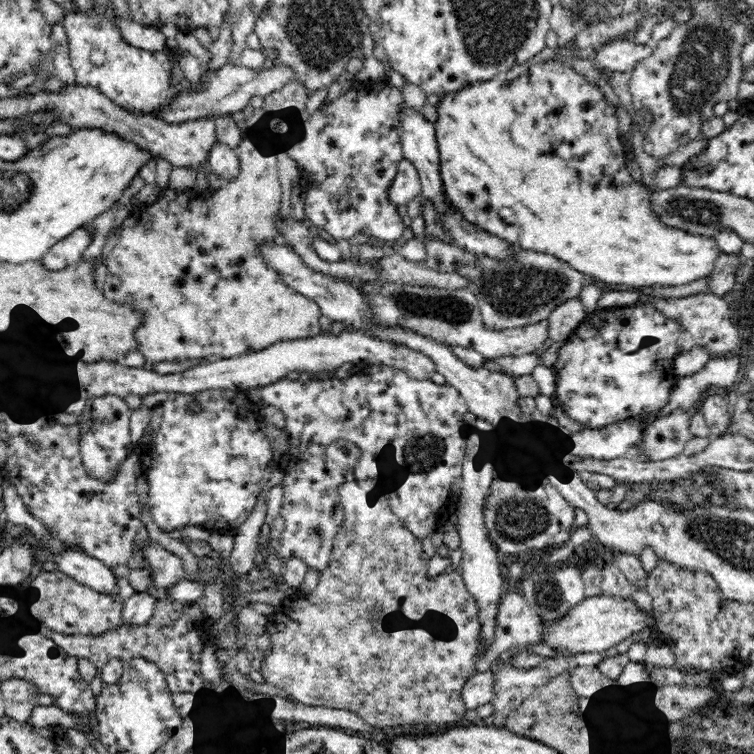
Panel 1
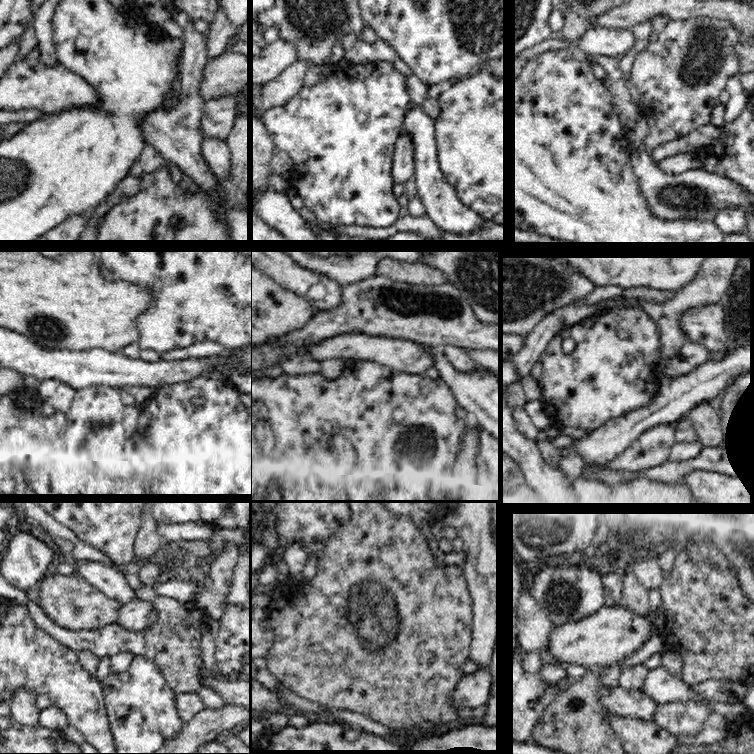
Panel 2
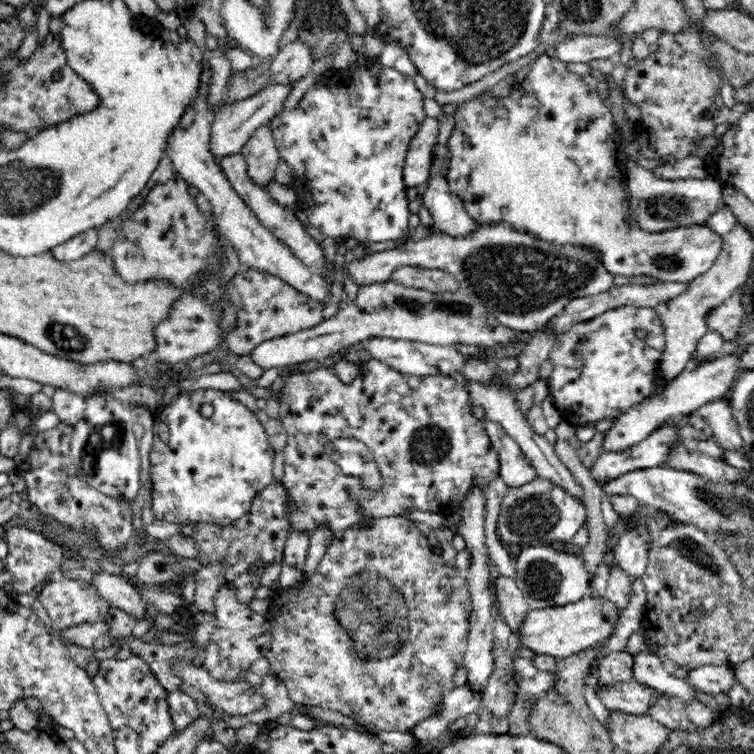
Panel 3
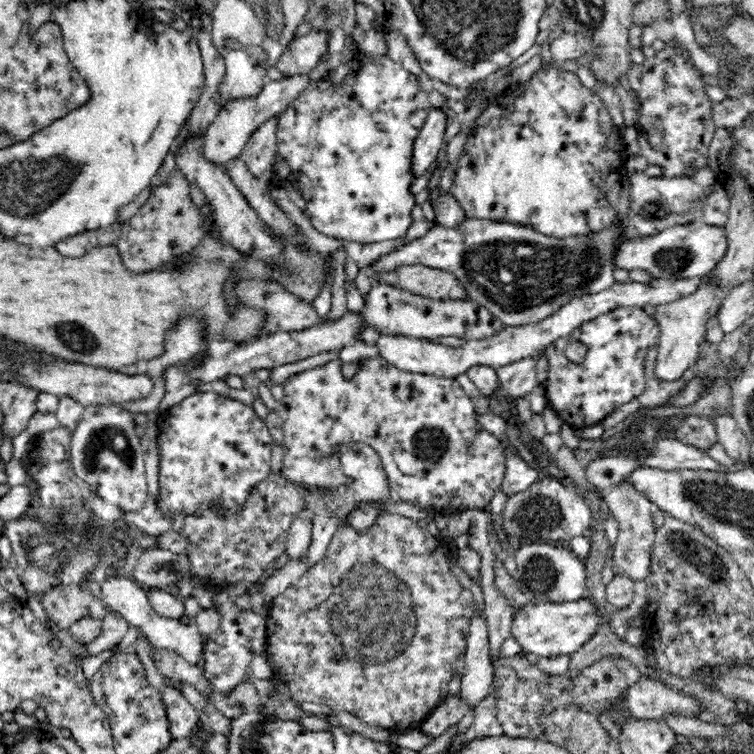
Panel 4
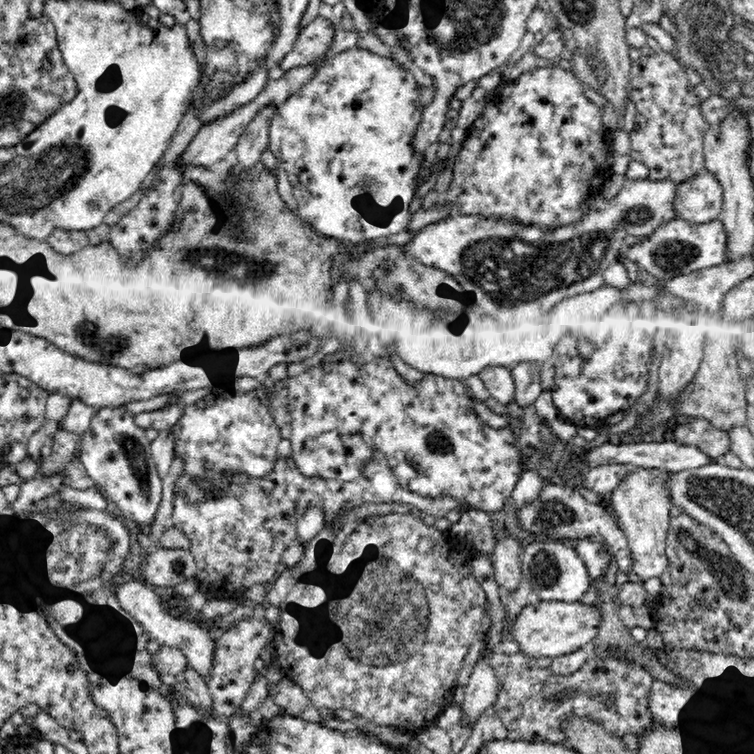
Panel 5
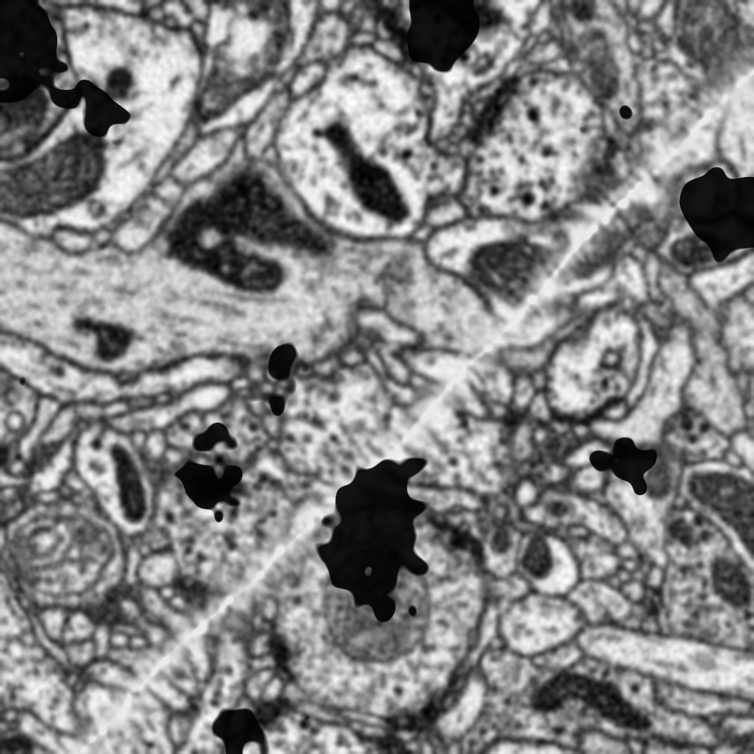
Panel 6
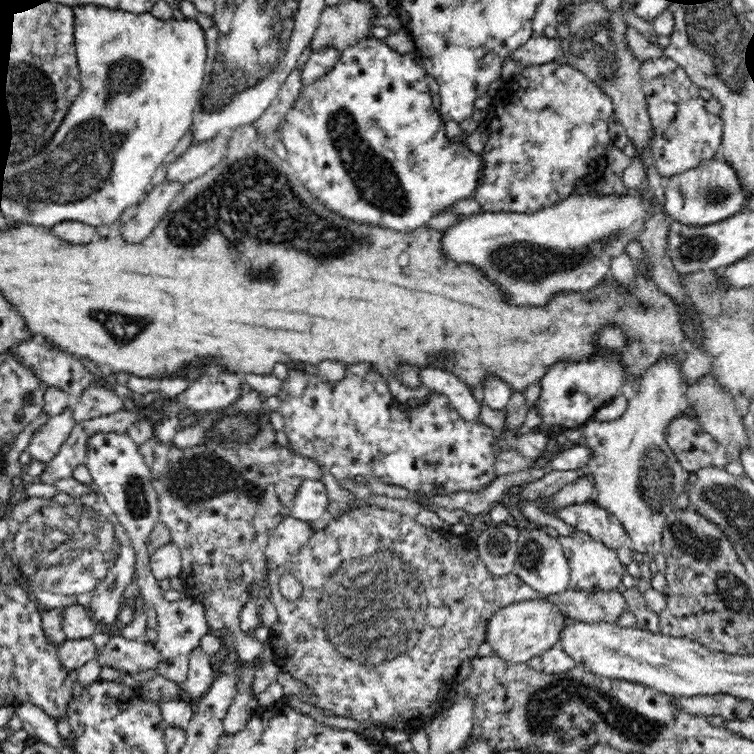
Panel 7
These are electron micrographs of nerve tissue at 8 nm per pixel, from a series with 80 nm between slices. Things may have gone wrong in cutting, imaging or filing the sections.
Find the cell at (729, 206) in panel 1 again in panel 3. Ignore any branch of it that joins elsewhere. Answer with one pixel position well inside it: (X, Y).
(660, 205)

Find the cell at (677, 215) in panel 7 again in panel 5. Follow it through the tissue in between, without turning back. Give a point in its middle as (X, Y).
(700, 200)

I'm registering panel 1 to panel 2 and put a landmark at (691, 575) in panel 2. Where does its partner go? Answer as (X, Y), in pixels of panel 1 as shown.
(673, 564)

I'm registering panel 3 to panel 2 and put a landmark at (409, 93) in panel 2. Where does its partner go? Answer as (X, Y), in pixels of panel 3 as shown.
(416, 105)

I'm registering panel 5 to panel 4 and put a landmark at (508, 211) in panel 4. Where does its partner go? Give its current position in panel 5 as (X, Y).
(500, 210)

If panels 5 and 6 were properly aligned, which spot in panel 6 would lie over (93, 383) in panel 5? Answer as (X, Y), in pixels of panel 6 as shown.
(81, 386)

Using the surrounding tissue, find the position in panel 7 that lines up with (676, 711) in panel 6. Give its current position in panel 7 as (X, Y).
(672, 715)

